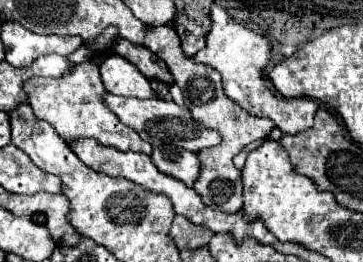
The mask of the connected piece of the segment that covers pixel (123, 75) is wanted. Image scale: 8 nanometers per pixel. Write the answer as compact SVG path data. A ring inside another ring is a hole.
M117 54L107 56L99 68L101 68L103 86L111 94L135 96L135 98L155 98L155 92L151 90L149 80L125 58Z

